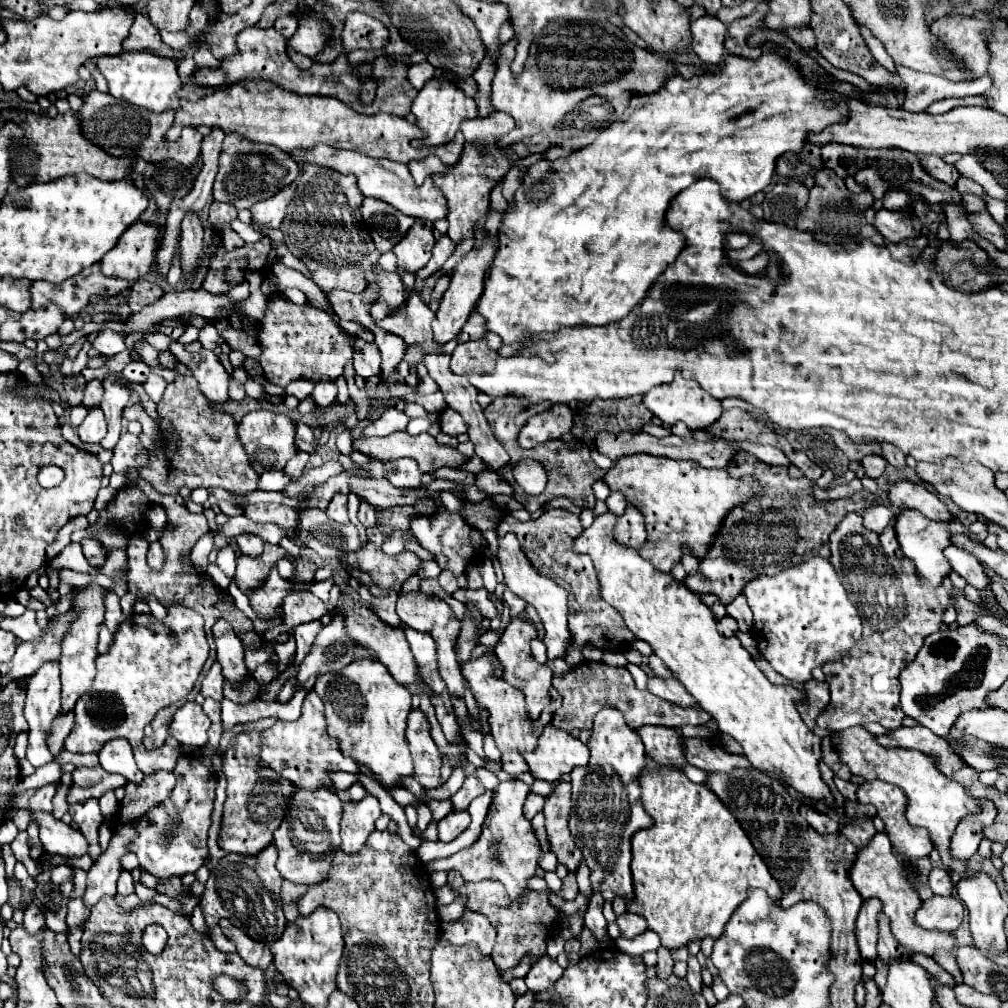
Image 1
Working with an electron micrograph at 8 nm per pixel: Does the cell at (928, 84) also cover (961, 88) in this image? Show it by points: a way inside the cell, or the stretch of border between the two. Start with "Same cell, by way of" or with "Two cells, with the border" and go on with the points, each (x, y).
Same cell, by way of (944, 88)

